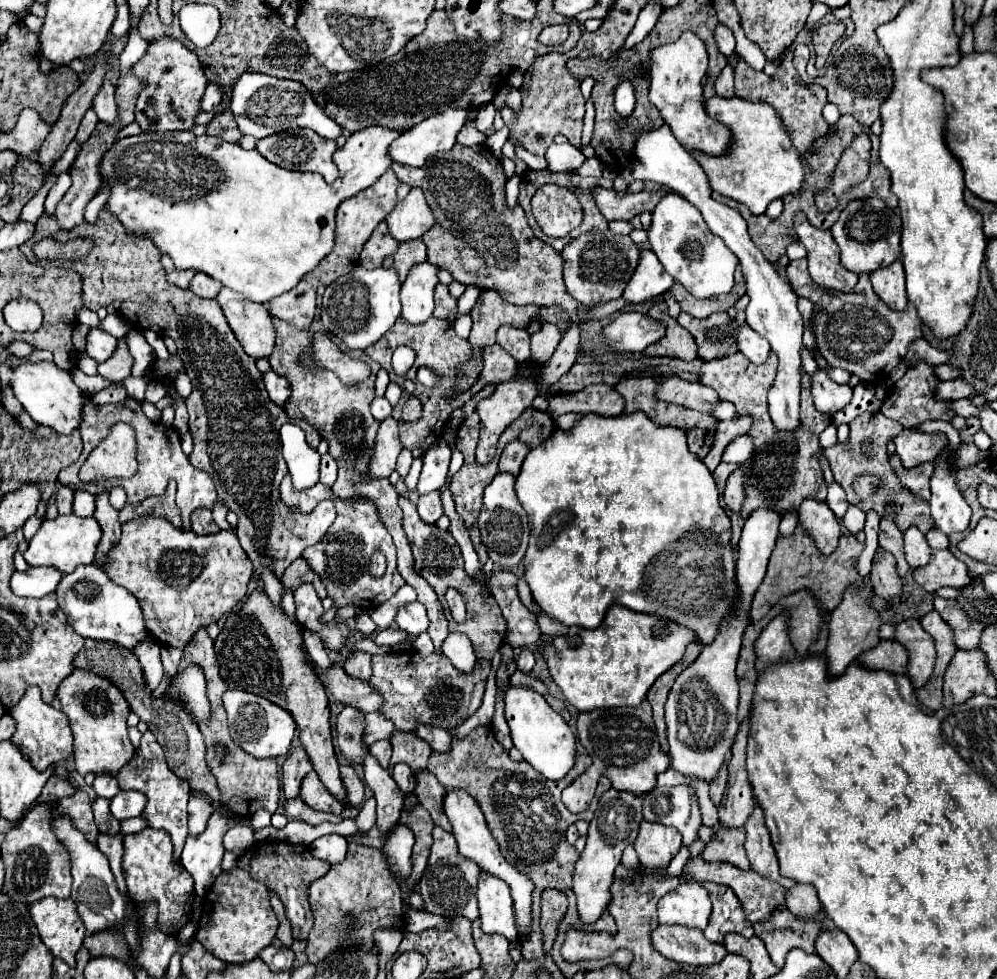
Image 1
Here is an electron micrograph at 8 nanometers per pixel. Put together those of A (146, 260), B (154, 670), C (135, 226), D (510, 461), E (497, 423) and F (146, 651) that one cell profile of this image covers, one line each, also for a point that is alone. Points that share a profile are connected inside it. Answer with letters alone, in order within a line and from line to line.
A
B F
C
D
E

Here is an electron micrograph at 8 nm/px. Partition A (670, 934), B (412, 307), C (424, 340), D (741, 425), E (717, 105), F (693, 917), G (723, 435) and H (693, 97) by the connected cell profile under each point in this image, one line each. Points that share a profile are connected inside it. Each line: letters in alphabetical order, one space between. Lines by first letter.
A
B
C
D G
E
F
H

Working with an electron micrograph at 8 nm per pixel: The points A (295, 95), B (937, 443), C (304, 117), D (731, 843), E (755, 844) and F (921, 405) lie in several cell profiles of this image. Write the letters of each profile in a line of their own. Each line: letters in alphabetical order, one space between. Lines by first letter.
A C
B
D
E
F

